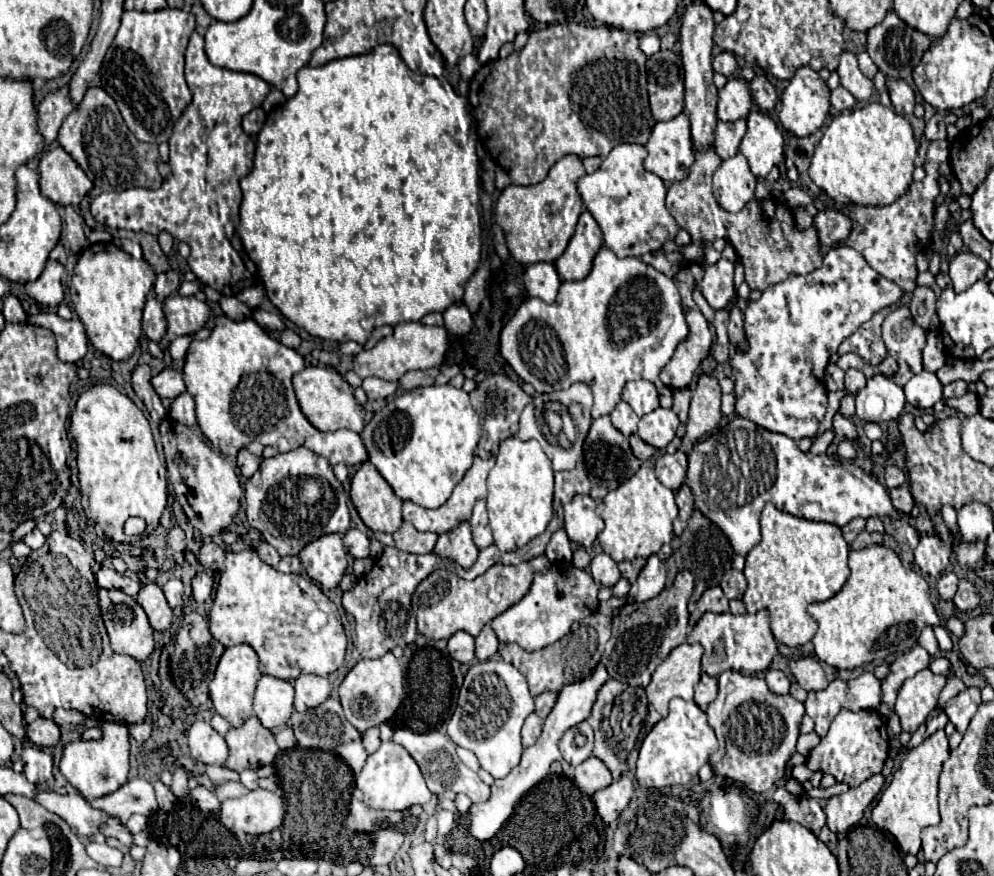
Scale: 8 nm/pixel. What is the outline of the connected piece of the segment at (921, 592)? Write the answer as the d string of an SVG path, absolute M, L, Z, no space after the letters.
M876 544L852 550L848 566L852 574L844 588L830 600L808 606L808 614L818 622L812 644L820 662L836 670L854 670L874 660L900 656L916 646L924 626L944 626L956 636L964 634L964 624L958 616L942 622L930 602L926 580L914 570L904 568L896 552L888 546Z

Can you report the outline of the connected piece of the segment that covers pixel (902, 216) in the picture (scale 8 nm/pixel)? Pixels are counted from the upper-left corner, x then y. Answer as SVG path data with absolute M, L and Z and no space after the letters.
M936 140L928 144L926 152L926 180L912 182L908 192L900 196L890 206L862 206L852 204L852 208L844 208L844 212L852 218L852 234L844 244L856 248L866 262L880 272L886 280L892 280L898 284L904 292L900 298L900 304L910 304L912 290L916 288L916 254L930 242L930 230L934 220L934 198L938 196L938 164L940 160L948 160L948 142Z

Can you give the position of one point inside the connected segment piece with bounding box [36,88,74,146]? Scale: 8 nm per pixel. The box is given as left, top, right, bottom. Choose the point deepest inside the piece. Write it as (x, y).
(51, 112)

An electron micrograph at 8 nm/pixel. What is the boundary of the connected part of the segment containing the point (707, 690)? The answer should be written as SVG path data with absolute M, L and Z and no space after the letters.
M702 674L698 686L696 686L696 696L694 696L694 702L706 710L710 702L714 702L718 696L718 680L708 676L708 674Z

